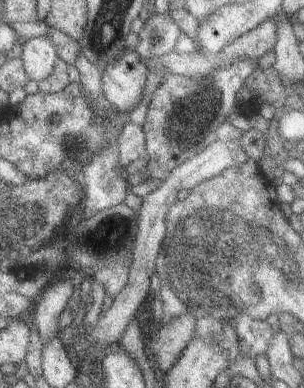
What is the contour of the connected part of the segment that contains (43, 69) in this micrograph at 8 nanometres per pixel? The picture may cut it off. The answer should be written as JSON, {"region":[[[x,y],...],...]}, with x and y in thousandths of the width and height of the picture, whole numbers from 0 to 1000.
{"region":[[[155,93],[79,101],[66,137],[76,178],[95,206],[122,211],[174,183],[191,155],[184,121]]]}

